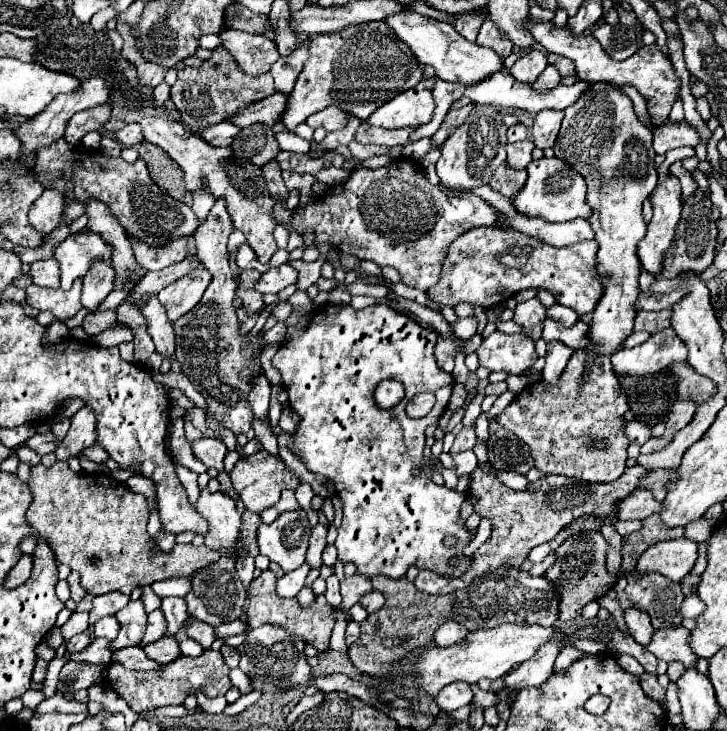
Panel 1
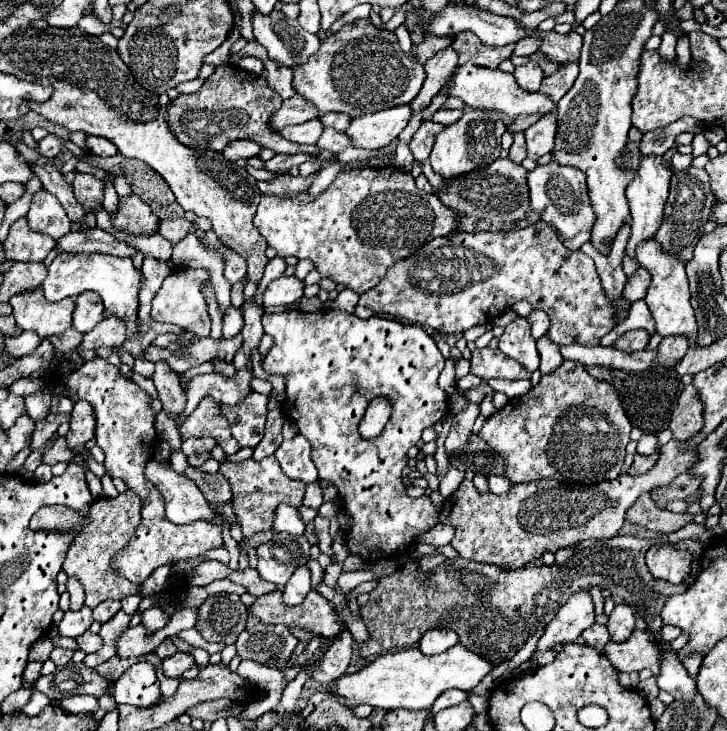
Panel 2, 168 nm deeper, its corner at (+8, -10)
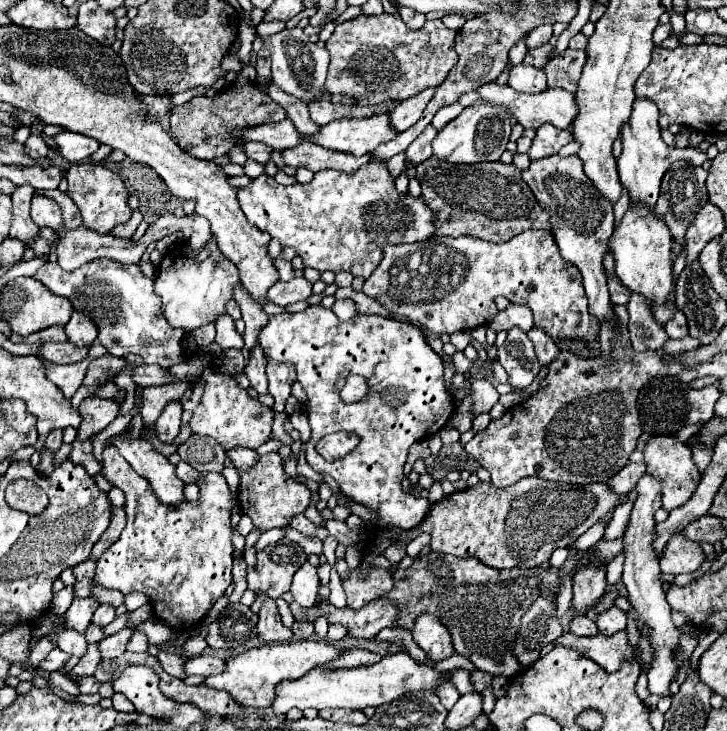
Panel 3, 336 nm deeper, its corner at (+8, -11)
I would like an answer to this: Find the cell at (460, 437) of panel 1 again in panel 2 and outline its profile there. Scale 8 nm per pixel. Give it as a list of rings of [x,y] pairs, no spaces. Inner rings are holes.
[[[470,404],[466,410],[458,412],[454,416],[454,422],[452,422],[452,428],[450,428],[450,434],[446,438],[446,452],[448,454],[454,454],[456,450],[460,450],[470,434],[472,434],[472,426],[474,426],[474,420],[478,418],[480,410],[478,410],[478,404]]]

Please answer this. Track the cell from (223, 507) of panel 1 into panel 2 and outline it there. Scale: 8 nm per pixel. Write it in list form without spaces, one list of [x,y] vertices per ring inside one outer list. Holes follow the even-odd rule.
[[[150,460],[146,466],[146,478],[156,484],[166,502],[166,516],[174,524],[190,524],[196,520],[212,522],[214,510],[206,502],[200,488],[186,476],[176,474],[170,466]]]

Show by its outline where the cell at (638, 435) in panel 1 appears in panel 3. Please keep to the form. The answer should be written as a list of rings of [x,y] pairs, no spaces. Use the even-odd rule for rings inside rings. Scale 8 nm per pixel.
[[[660,435],[648,441],[646,449],[644,449],[644,463],[648,467],[648,471],[652,471],[654,475],[660,475],[664,487],[662,487],[662,507],[666,511],[672,511],[674,507],[684,505],[692,493],[696,491],[698,483],[700,483],[700,471],[692,461],[692,449],[688,447],[688,443],[678,441],[674,437],[674,455],[672,455],[672,437],[670,435]]]

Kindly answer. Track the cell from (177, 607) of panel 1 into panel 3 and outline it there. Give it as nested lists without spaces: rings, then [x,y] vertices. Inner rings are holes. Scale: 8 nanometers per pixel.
[[[160,651],[158,653],[158,661],[160,661],[160,665],[164,667],[164,671],[168,675],[178,677],[178,679],[186,679],[186,673],[184,673],[186,659],[182,659],[178,655],[172,655],[172,653],[166,653],[166,651]]]

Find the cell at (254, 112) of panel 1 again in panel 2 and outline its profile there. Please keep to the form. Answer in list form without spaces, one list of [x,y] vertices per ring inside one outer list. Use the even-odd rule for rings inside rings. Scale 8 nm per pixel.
[[[298,94],[284,100],[280,110],[276,110],[272,116],[270,116],[270,128],[274,132],[280,132],[282,128],[290,126],[290,124],[302,124],[302,122],[308,122],[312,118],[318,118],[316,110],[312,110],[312,106],[308,106],[308,102],[304,102],[304,98],[300,98]]]

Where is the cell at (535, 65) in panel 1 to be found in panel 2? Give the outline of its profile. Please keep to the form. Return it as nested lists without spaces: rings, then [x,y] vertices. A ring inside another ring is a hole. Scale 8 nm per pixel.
[[[528,62],[528,64],[514,70],[514,78],[516,78],[516,84],[520,88],[524,88],[528,92],[536,92],[542,78],[544,78],[544,74],[542,74],[542,70],[536,62]]]

